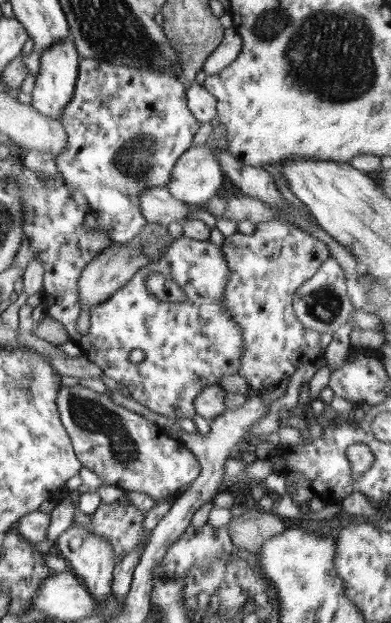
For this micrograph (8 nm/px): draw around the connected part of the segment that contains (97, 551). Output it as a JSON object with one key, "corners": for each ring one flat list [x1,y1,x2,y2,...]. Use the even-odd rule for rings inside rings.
{"corners":[[84,526,68,527,54,542,54,551,64,559,70,571,83,583,94,603,104,603,111,594,113,571,117,564,112,546,106,538,88,532]]}

